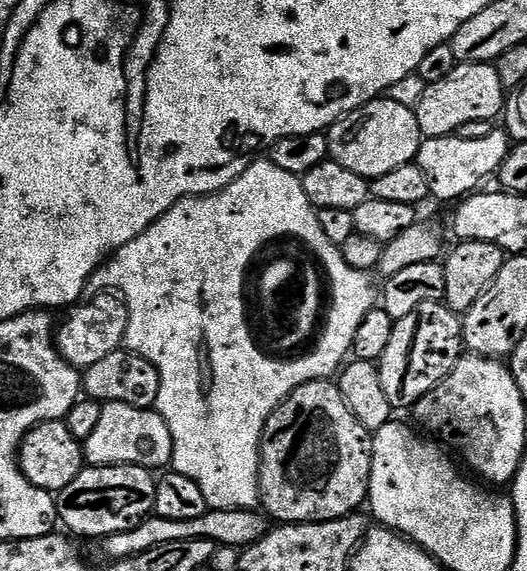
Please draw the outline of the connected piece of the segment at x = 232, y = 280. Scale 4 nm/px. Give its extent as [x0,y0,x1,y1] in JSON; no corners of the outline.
[86,160,376,510]

